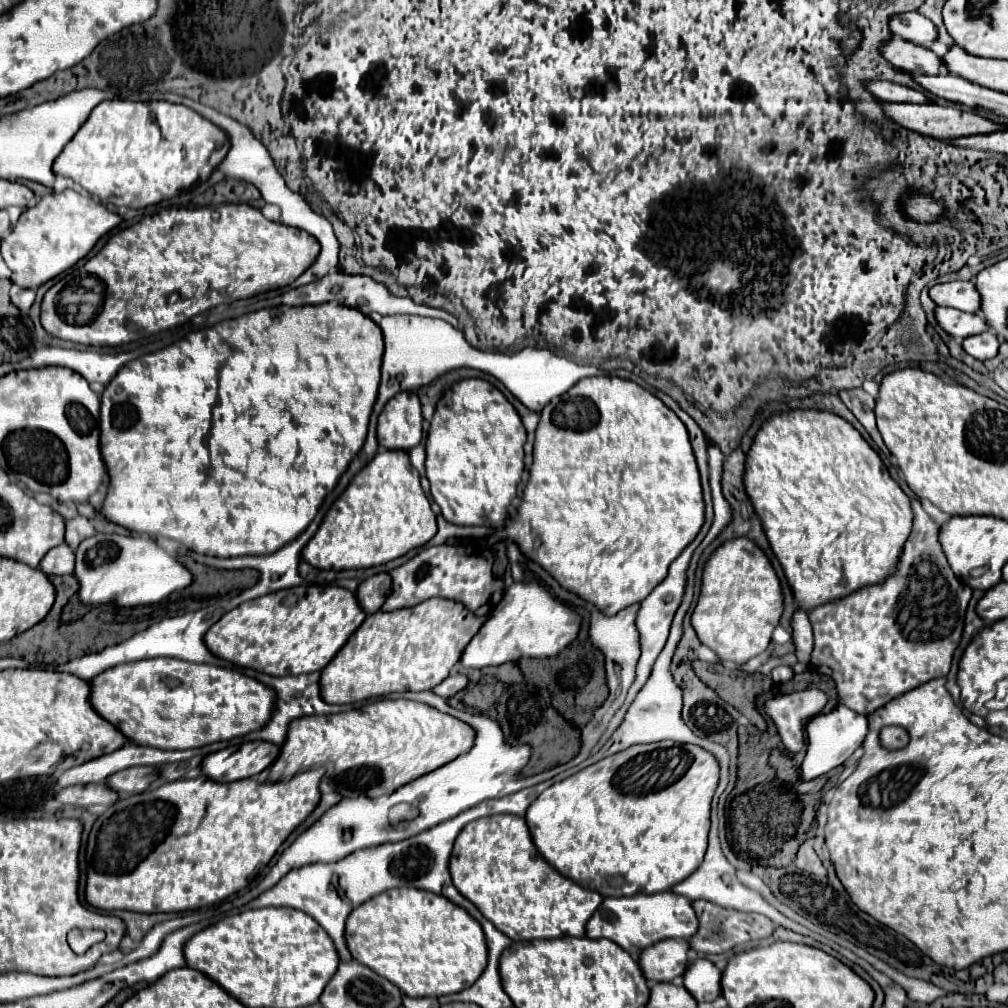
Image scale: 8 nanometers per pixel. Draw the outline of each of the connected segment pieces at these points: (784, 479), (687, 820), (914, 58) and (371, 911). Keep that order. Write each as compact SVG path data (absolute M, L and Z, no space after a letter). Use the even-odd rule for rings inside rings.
M792 411L786 415L776 415L772 419L768 419L758 435L754 437L754 443L748 451L748 459L746 459L746 475L744 475L744 487L746 493L758 513L758 517L762 519L766 537L770 541L770 547L774 551L774 555L778 557L786 579L794 591L796 597L796 605L802 607L804 611L812 611L814 607L838 601L842 597L846 597L846 593L856 593L862 587L868 585L880 585L884 583L888 577L892 577L900 555L904 551L904 543L908 541L910 533L912 533L912 521L914 521L914 513L910 509L910 499L902 493L902 489L898 487L898 483L888 475L888 469L884 467L882 459L878 457L878 453L862 439L862 435L842 417L834 415L834 413L826 413L826 411Z
M658 741L658 743L648 743L648 745L634 745L634 747L628 747L626 751L610 755L610 757L574 773L572 777L548 787L530 805L530 811L526 811L526 821L528 821L530 833L532 833L534 845L540 849L540 855L544 859L550 859L552 867L556 871L560 871L562 875L566 875L568 879L572 879L574 883L578 883L586 889L598 891L602 897L624 897L624 895L634 895L634 893L662 893L662 891L670 891L674 885L678 885L680 881L690 877L690 873L694 873L700 867L706 847L708 847L710 807L712 807L712 797L718 787L718 781L720 781L718 759L710 751L706 751L698 745L678 743L678 741Z
M892 37L892 41L888 41L882 47L882 55L896 69L908 71L912 75L944 75L944 73L948 73L942 57L938 57L936 53L932 53L926 47L906 43L904 39L898 39L898 37Z
M408 887L384 891L356 907L346 921L346 943L358 963L374 969L410 997L440 997L468 989L482 975L488 961L484 931L472 915L442 895Z

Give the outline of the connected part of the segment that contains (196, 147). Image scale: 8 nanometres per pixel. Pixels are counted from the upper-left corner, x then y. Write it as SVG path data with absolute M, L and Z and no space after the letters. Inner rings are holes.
M102 101L90 113L88 121L80 127L80 131L70 139L64 151L54 161L54 175L62 175L78 183L90 195L96 195L104 203L112 203L116 207L132 207L140 209L146 205L160 203L162 199L170 199L182 189L188 189L196 181L206 181L210 173L218 167L218 163L226 157L228 139L222 129L200 117L196 111L174 105L168 101Z

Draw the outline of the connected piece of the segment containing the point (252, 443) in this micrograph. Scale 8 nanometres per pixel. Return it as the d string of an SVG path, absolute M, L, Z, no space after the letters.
M302 305L302 307L280 307L280 315L272 317L268 309L248 313L236 319L226 319L208 329L198 329L156 353L142 355L108 383L102 405L100 405L100 447L110 475L110 487L100 513L132 531L170 537L184 547L214 557L230 555L270 555L292 543L316 517L322 501L336 487L342 473L348 469L354 455L362 449L372 405L380 383L380 365L384 353L384 341L380 327L360 311L338 305Z

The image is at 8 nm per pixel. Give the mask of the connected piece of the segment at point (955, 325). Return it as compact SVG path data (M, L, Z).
M936 307L936 319L940 327L950 333L958 343L962 343L970 335L988 331L988 321L976 313L962 313L948 307Z

